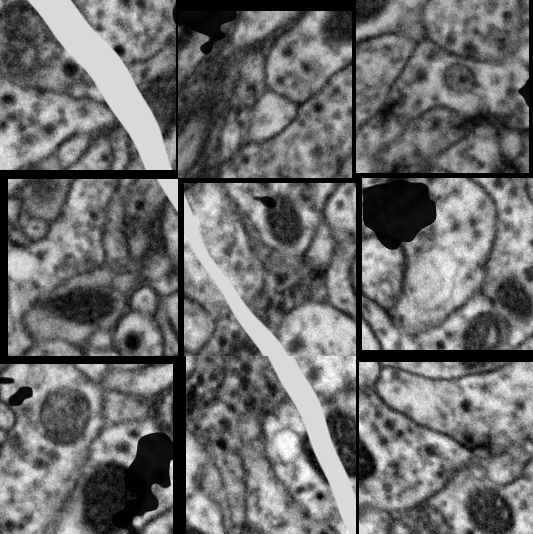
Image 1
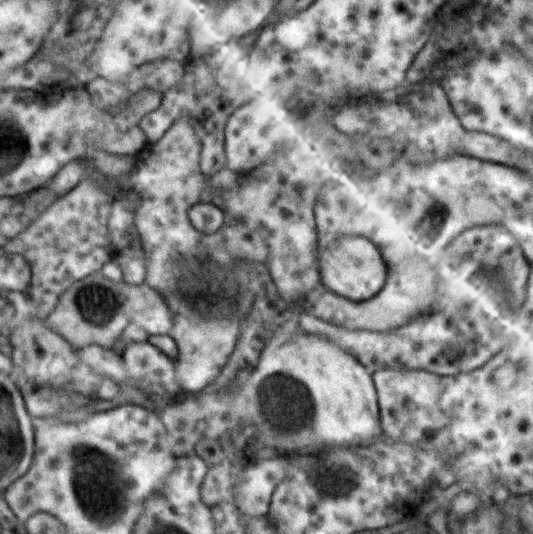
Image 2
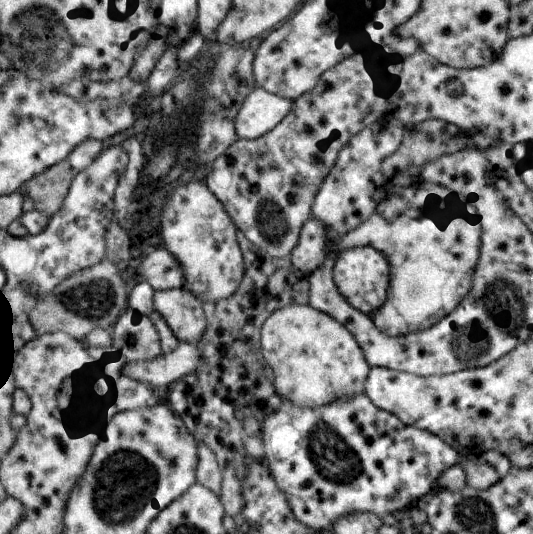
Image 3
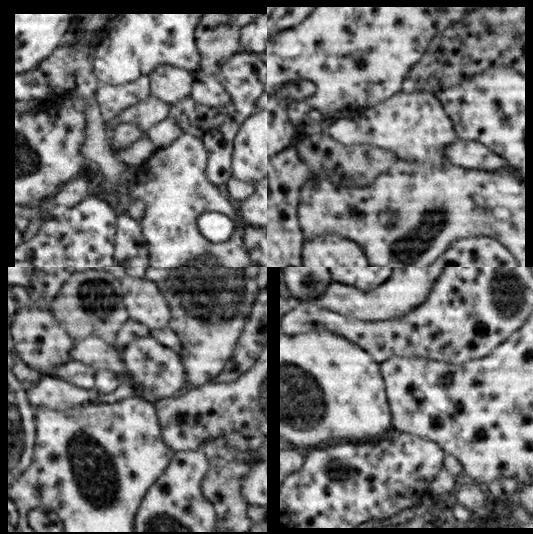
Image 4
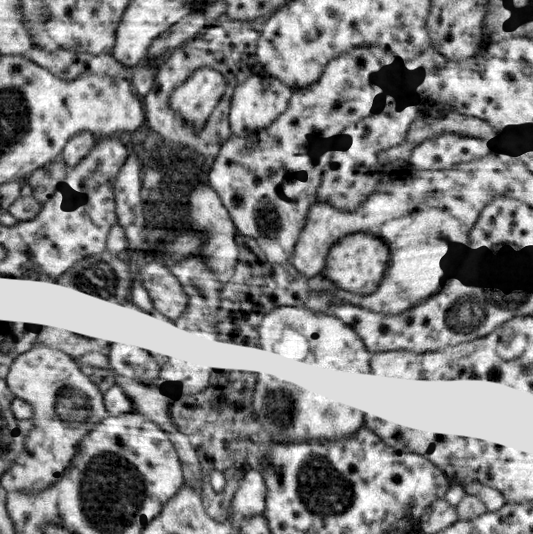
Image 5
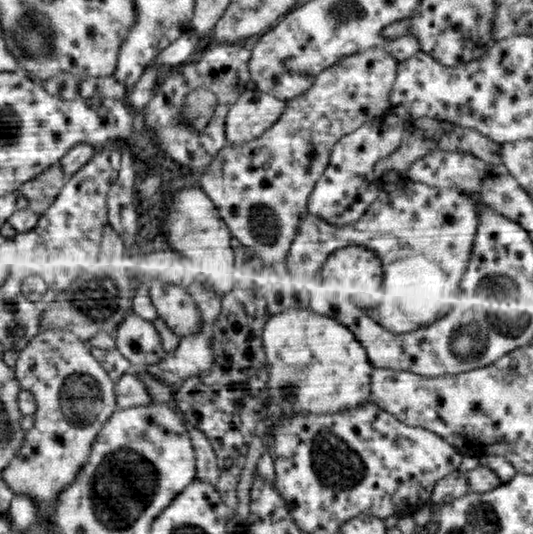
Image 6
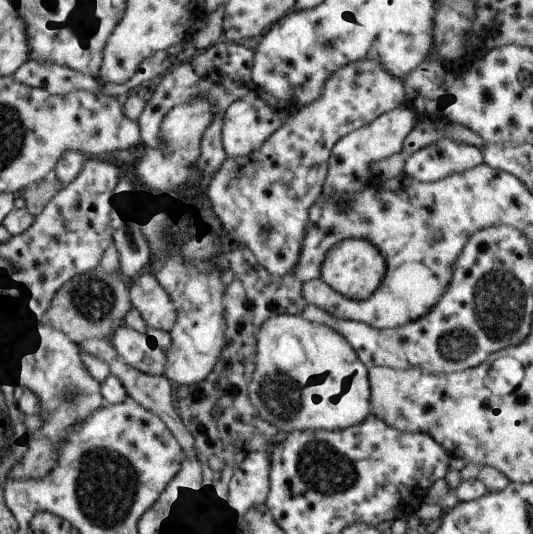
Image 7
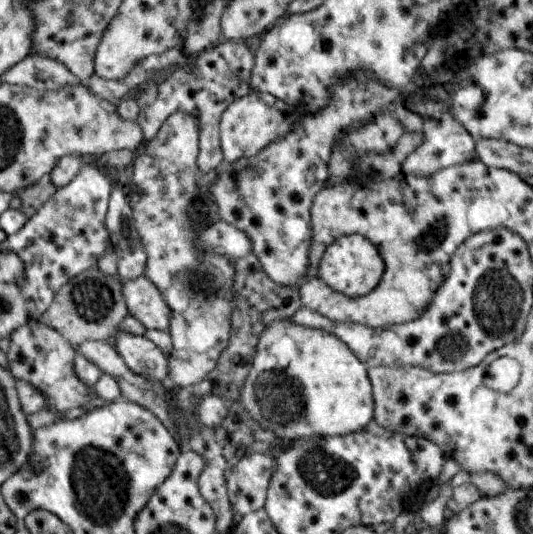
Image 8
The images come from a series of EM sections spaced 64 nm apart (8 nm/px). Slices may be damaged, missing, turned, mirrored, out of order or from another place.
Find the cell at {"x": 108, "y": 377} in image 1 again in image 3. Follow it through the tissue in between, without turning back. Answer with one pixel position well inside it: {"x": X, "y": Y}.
{"x": 183, "y": 361}

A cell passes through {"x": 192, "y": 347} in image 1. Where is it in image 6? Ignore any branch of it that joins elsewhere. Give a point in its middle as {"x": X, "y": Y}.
{"x": 173, "y": 304}

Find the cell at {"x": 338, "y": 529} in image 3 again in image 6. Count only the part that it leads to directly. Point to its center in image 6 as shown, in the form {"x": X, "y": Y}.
{"x": 362, "y": 532}

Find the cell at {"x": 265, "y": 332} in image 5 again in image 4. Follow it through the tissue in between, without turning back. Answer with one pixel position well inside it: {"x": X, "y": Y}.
{"x": 312, "y": 388}

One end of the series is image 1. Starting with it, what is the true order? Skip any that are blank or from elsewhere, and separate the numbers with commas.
1, 3, 6, 5, 7, 8, 2, 4

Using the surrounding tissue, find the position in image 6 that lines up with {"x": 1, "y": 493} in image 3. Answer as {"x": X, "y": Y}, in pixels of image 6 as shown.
{"x": 6, "y": 493}

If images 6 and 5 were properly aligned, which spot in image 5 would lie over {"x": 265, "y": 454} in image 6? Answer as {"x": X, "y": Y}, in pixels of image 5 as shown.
{"x": 256, "y": 474}

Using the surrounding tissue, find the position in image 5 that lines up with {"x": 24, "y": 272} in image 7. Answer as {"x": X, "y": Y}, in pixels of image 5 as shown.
{"x": 27, "y": 256}

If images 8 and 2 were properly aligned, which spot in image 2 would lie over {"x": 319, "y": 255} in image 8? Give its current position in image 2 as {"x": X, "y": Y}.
{"x": 324, "y": 259}

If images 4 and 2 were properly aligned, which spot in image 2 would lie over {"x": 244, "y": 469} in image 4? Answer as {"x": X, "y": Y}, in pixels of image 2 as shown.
{"x": 242, "y": 475}

